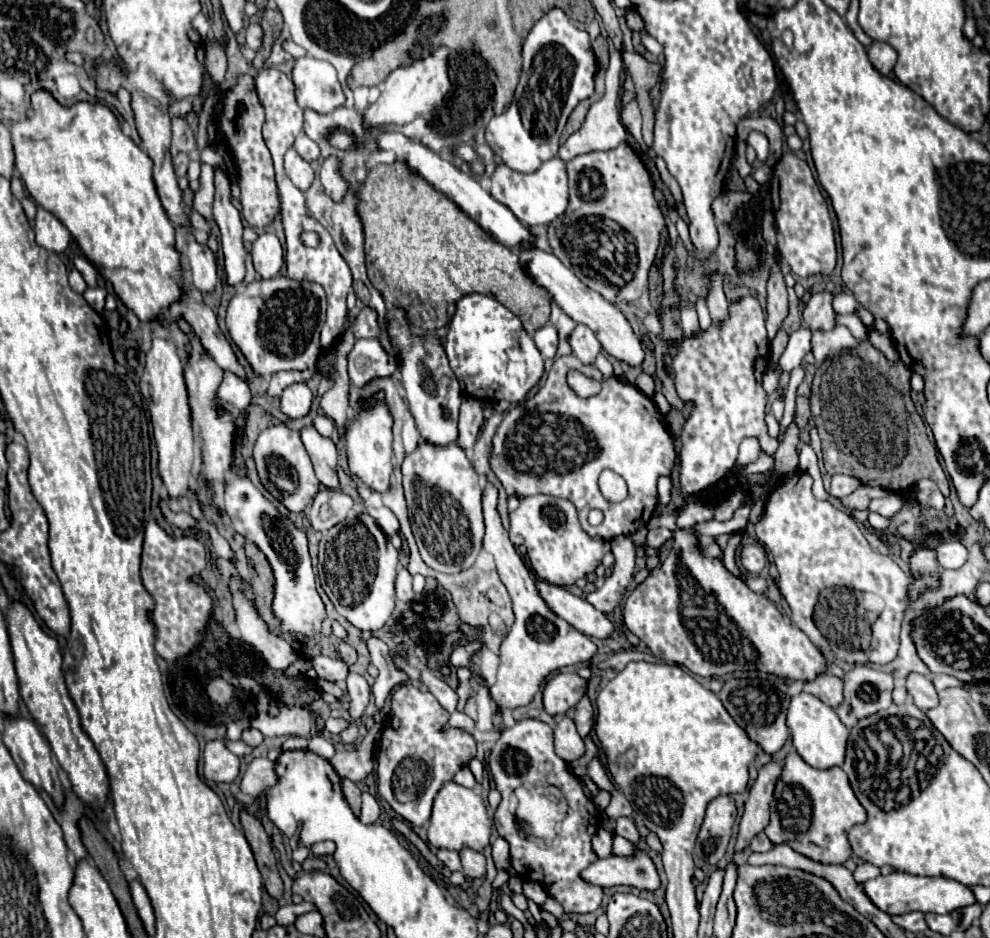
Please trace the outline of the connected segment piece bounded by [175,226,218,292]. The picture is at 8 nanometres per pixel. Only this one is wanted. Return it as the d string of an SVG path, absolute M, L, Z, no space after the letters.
M181 226L176 228L175 239L176 249L181 252L180 263L185 270L183 283L185 278L190 277L200 292L214 292L218 284L214 254L206 244L198 244L192 237L188 237L186 229Z

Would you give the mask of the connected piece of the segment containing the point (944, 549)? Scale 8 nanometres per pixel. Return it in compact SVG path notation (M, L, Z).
M944 542L936 548L938 552L938 560L944 568L950 568L950 570L956 570L956 568L962 568L968 560L968 550L962 542Z

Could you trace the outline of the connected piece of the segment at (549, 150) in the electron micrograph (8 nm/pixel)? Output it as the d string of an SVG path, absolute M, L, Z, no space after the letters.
M552 8L546 12L530 30L522 44L522 76L520 84L516 90L516 96L512 104L500 114L494 116L488 126L486 126L486 140L488 146L496 156L500 156L512 170L532 174L536 172L544 162L552 160L558 156L558 138L560 132L564 130L564 124L572 110L582 102L588 100L594 94L594 76L596 76L596 56L592 52L592 38L586 30L574 26L574 20L562 10L562 8Z

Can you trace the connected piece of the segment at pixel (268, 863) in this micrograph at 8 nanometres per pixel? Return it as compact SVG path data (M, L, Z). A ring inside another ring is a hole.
M242 812L240 820L242 820L242 832L244 832L244 836L246 836L246 840L248 840L250 848L252 848L252 852L254 852L258 870L262 874L266 892L272 898L280 900L282 898L282 878L278 874L276 856L274 856L274 850L272 850L268 834L264 832L264 828L262 828L258 818L252 818L250 814Z

